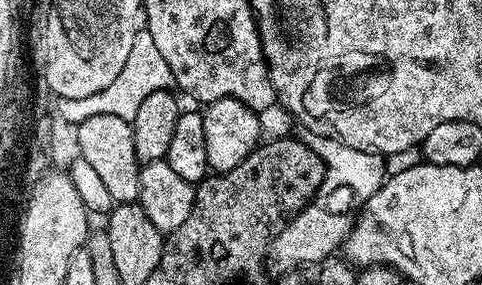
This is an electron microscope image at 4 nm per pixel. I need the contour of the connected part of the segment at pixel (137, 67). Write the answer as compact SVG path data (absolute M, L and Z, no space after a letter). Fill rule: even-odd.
M141 28L137 31L132 51L129 52L120 75L109 84L108 88L103 88L100 92L95 92L92 96L82 97L80 100L58 98L55 102L57 105L55 112L59 118L61 116L71 126L76 126L89 119L90 116L97 115L120 116L121 119L131 121L141 106L141 100L145 100L146 96L152 92L171 90L175 87L175 77L169 69L169 64L162 59L161 52L158 51L157 44L153 41L153 36L146 28Z

